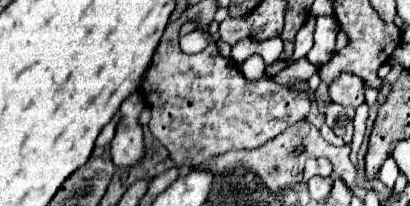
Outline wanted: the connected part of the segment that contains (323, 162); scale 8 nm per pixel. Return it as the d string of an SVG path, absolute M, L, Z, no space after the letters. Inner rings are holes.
M309 159L307 165L305 165L305 181L309 177L315 177L315 175L331 175L333 171L333 165L329 163L329 159Z

